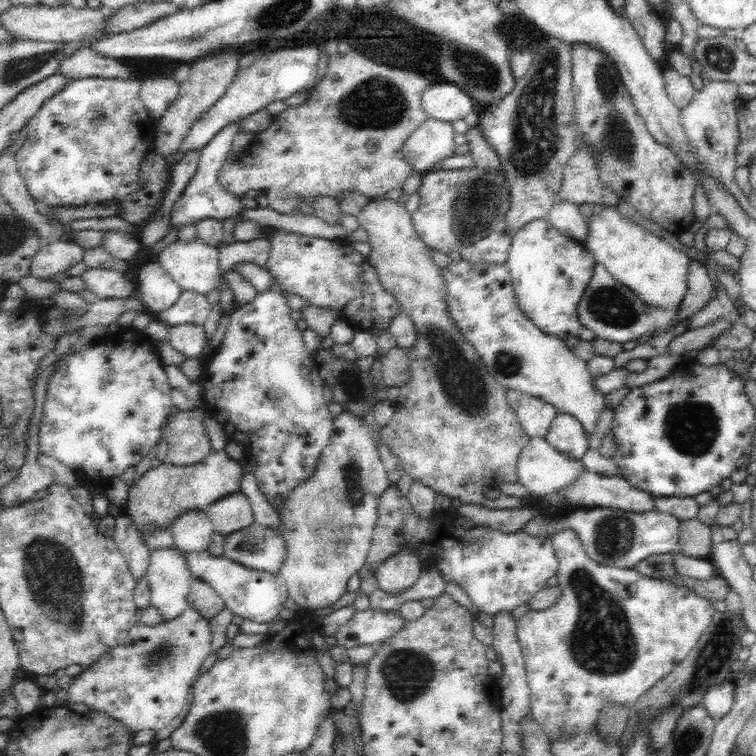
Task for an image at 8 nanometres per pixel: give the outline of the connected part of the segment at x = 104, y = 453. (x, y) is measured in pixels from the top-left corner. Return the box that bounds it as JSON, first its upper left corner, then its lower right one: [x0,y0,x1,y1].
[39,329,172,486]

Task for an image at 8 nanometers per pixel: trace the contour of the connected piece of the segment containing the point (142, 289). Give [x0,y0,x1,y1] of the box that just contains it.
[137,260,182,315]

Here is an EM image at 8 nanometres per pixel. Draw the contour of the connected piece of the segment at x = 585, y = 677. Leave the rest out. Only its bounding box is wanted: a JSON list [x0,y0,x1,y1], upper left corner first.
[516,529,716,743]

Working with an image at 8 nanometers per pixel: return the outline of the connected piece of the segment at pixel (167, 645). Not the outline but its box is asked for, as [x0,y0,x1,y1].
[67,606,211,732]

